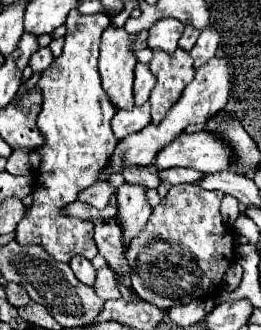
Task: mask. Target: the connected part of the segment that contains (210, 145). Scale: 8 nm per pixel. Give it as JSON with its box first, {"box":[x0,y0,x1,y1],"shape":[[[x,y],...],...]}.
{"box":[152,131,232,173],"shape":[[[206,131],[188,135],[180,133],[172,143],[168,143],[160,153],[156,153],[152,167],[168,169],[168,167],[192,167],[202,173],[226,171],[232,163],[232,151],[220,139],[212,137]]]}

